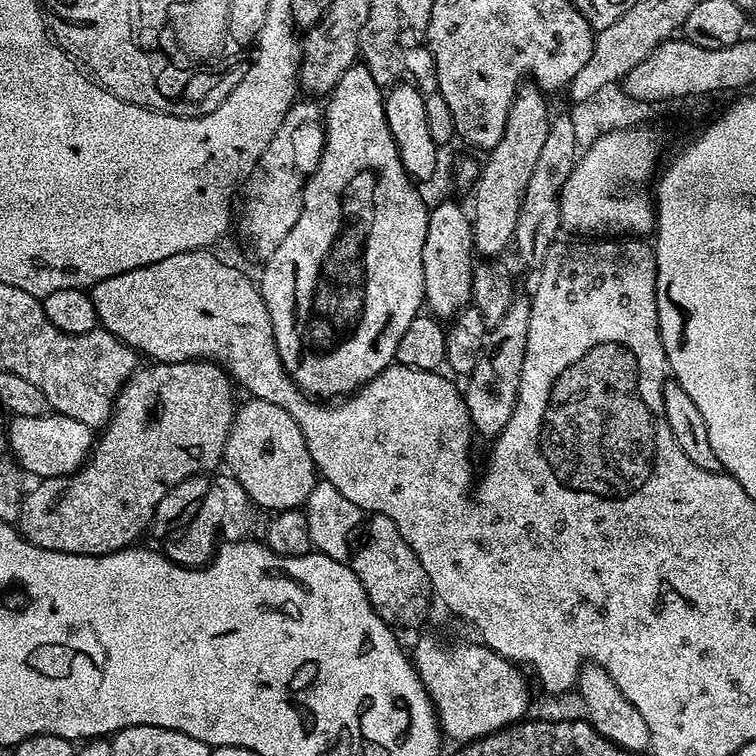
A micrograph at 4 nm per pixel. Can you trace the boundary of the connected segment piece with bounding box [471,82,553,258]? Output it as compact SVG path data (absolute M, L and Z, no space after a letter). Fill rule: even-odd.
M525 82L516 89L514 98L510 102L510 114L506 114L506 130L502 130L502 138L498 138L498 146L494 146L488 153L488 161L479 169L474 181L476 188L476 216L471 217L472 243L475 251L484 258L496 258L501 255L504 247L513 243L518 226L520 207L523 202L523 194L530 183L530 174L537 165L537 159L541 155L547 132L550 130L553 117L548 114L548 100L543 88L539 88L535 82Z

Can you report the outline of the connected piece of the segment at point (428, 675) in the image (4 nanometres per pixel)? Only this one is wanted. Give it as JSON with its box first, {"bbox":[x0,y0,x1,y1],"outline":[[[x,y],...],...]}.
{"bbox":[410,636,529,742],"outline":[[[424,636],[410,652],[416,672],[436,708],[441,733],[447,739],[449,736],[452,740],[460,740],[456,742],[481,739],[509,724],[523,721],[529,715],[529,677],[505,656],[476,644],[444,648],[442,641]]]}

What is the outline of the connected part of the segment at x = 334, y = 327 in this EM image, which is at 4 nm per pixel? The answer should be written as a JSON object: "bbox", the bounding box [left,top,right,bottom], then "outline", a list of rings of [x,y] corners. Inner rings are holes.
{"bbox":[258,62,430,398],"outline":[[[357,62],[342,74],[342,78],[332,88],[324,108],[324,149],[320,165],[316,167],[314,175],[308,179],[304,188],[304,201],[298,214],[298,222],[282,238],[282,246],[274,250],[274,254],[263,265],[264,273],[258,276],[258,287],[262,298],[266,302],[266,310],[270,310],[270,322],[274,326],[274,338],[278,346],[278,354],[290,374],[290,378],[301,390],[313,398],[343,398],[370,382],[382,370],[396,359],[398,342],[402,334],[414,322],[416,316],[421,315],[424,299],[424,275],[422,274],[422,246],[426,246],[426,226],[430,208],[424,204],[420,197],[420,189],[414,183],[408,170],[396,154],[396,143],[390,134],[390,126],[386,122],[384,113],[384,97],[382,86],[374,82],[370,70],[363,62]],[[376,168],[376,184],[352,184],[352,179],[359,172],[368,172]]]}

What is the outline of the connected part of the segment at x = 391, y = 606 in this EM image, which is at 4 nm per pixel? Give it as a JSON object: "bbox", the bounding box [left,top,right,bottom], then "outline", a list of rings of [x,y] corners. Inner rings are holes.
{"bbox":[350,513,433,628],"outline":[[[373,513],[361,525],[355,537],[350,567],[362,582],[368,601],[374,606],[379,617],[393,628],[416,626],[426,616],[433,591],[429,575],[424,571],[418,556],[402,538],[398,526],[385,515]]]}

